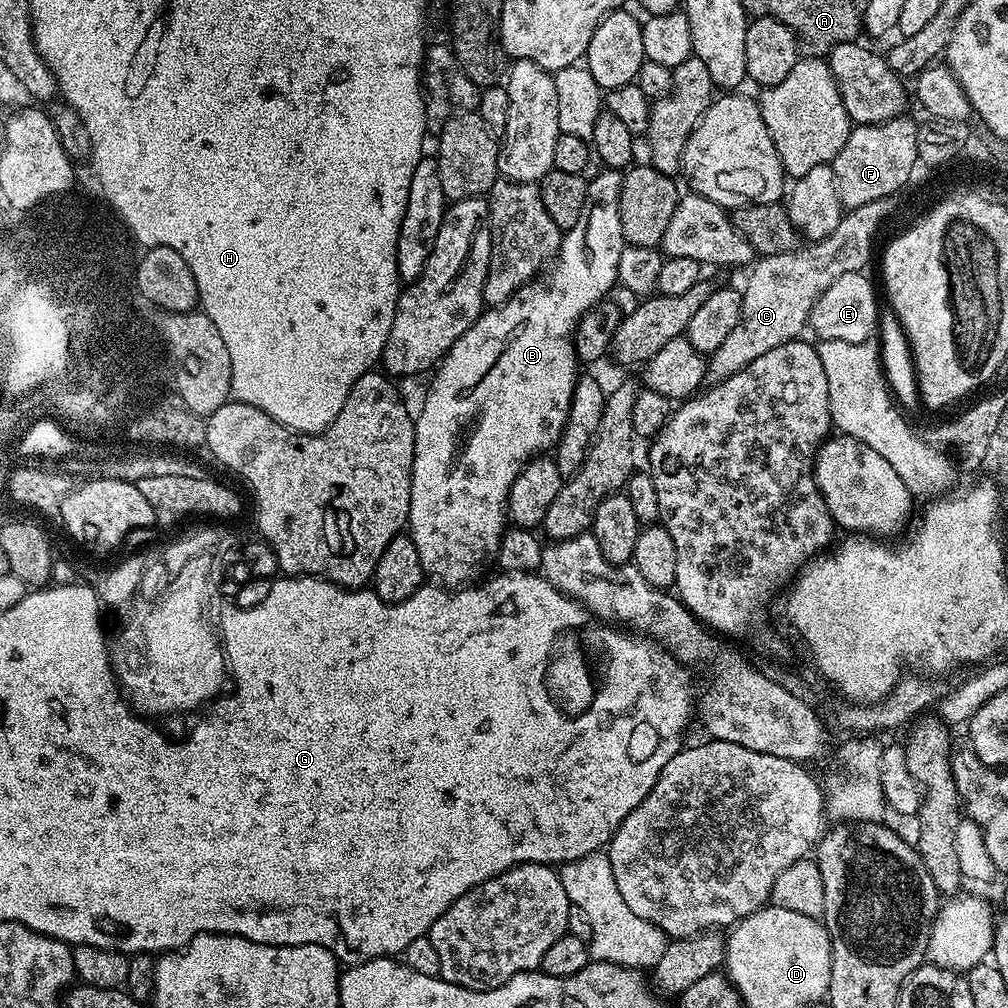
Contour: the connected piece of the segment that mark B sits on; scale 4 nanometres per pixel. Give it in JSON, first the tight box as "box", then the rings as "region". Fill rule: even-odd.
{"box":[406,168,624,586],"region":[[[604,168],[596,177],[588,180],[588,193],[586,194],[586,206],[582,218],[574,222],[572,228],[563,233],[560,241],[559,253],[551,265],[552,277],[548,284],[533,282],[525,284],[511,300],[499,306],[489,307],[480,313],[480,317],[472,323],[470,330],[450,346],[450,350],[444,355],[435,369],[436,377],[432,380],[432,385],[428,388],[428,393],[424,396],[424,405],[420,408],[420,416],[415,417],[414,423],[416,433],[414,434],[414,466],[412,467],[412,481],[410,482],[410,514],[406,525],[407,535],[412,537],[414,546],[418,546],[418,558],[422,558],[425,573],[432,572],[437,581],[448,586],[464,586],[469,582],[485,575],[484,567],[488,560],[495,561],[500,551],[500,543],[506,531],[506,521],[508,520],[508,492],[514,486],[514,482],[520,477],[520,471],[529,460],[537,454],[547,453],[555,449],[556,443],[560,441],[560,436],[564,433],[564,427],[568,421],[568,411],[570,402],[574,394],[574,386],[578,379],[576,364],[576,345],[574,343],[574,333],[577,323],[593,308],[601,303],[604,296],[618,284],[618,258],[624,249],[624,235],[622,234],[622,218],[620,217],[620,187],[624,181],[623,175],[617,169]]]}

